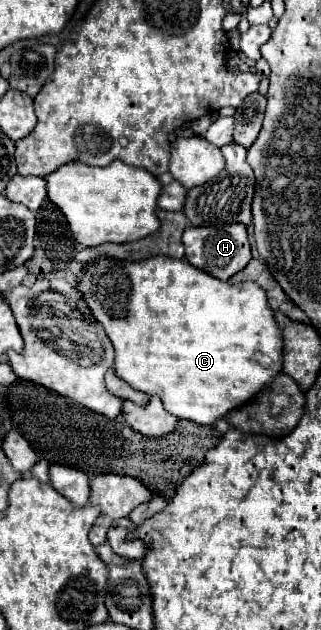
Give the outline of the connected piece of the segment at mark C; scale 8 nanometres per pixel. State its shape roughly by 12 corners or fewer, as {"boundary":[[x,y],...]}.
{"boundary":[[185,259],[79,273],[113,369],[215,423],[281,371],[265,291]]}

